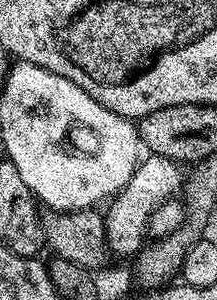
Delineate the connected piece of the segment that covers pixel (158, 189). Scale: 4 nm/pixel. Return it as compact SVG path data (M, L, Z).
M148 154L129 177L123 190L110 200L111 208L105 211L107 225L107 250L112 256L128 255L134 257L143 250L148 238L147 221L163 203L184 190L185 171L180 164L160 155Z

